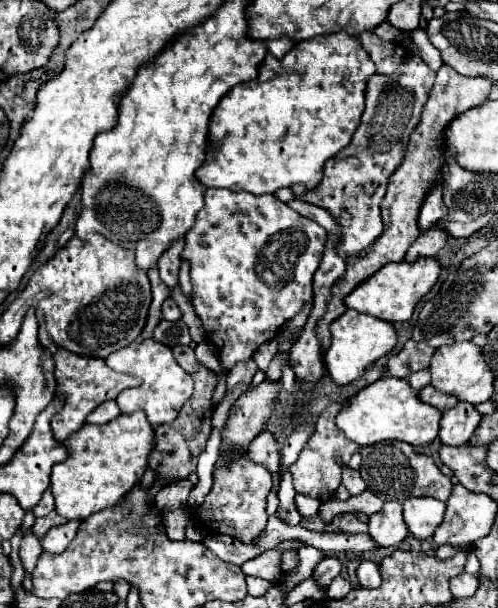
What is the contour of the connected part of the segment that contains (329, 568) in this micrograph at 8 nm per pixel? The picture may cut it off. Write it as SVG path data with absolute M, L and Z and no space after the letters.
M325 557L315 568L312 577L323 588L327 589L332 580L340 574L341 562L336 557Z

